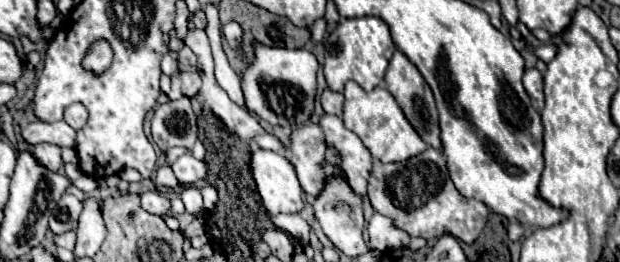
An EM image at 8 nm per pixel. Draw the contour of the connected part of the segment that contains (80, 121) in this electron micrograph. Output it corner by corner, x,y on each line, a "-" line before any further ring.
77,102
77,104
71,104
71,106
65,110
65,118
63,118
63,120
65,120
71,128
79,130
79,128
85,126
87,118
89,118
89,112
85,110
85,106
81,106
81,104

